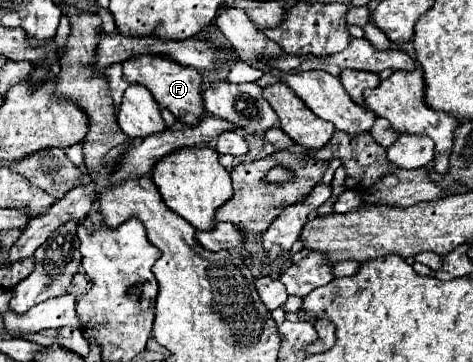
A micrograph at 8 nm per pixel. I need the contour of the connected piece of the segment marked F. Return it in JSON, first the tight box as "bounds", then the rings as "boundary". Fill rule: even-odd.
{"bounds":[123,56,205,126],"boundary":[[[139,56],[123,64],[123,74],[129,84],[145,86],[155,98],[155,102],[161,108],[167,108],[179,122],[187,126],[195,126],[197,122],[201,122],[205,106],[203,106],[203,80],[197,70],[181,68],[181,64],[161,60],[161,56]]]}

